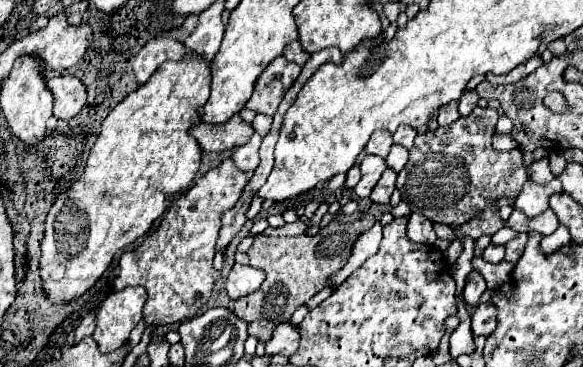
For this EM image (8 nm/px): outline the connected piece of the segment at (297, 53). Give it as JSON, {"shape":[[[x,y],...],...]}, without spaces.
{"shape":[[[291,41],[285,49],[283,49],[283,57],[287,59],[287,61],[291,61],[291,63],[297,63],[297,65],[305,65],[307,63],[307,59],[309,59],[309,55],[307,53],[303,53],[303,49],[301,49],[301,45],[299,45],[299,41]]]}

